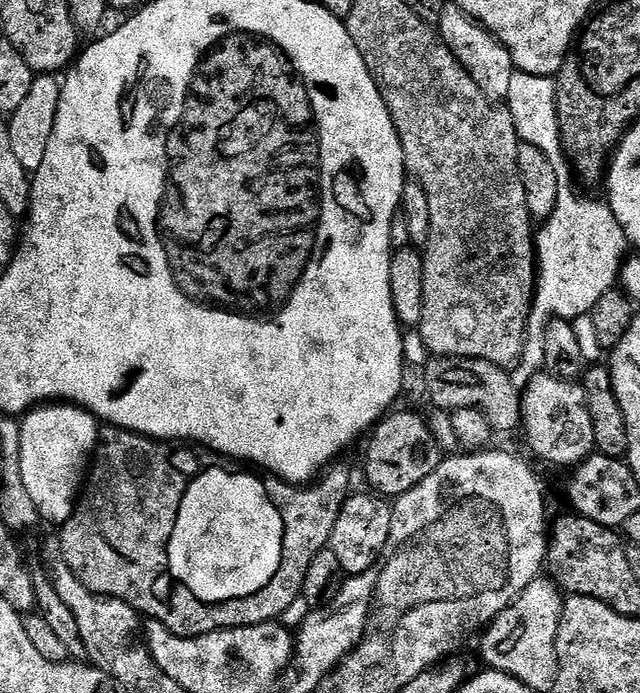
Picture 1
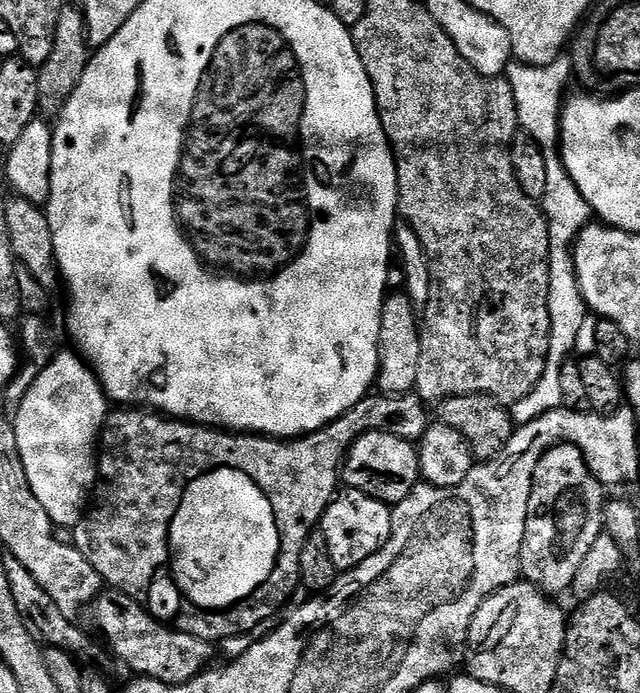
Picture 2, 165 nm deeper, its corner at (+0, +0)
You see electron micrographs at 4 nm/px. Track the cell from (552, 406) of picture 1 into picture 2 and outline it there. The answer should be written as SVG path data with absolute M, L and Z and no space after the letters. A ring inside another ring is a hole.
M557 444L549 452L542 454L538 466L534 466L526 534L522 538L520 551L520 576L527 583L533 584L545 594L567 593L571 589L586 554L590 554L590 546L594 546L594 542L598 542L604 532L604 492L605 485L588 469L585 449L575 448L572 444Z

